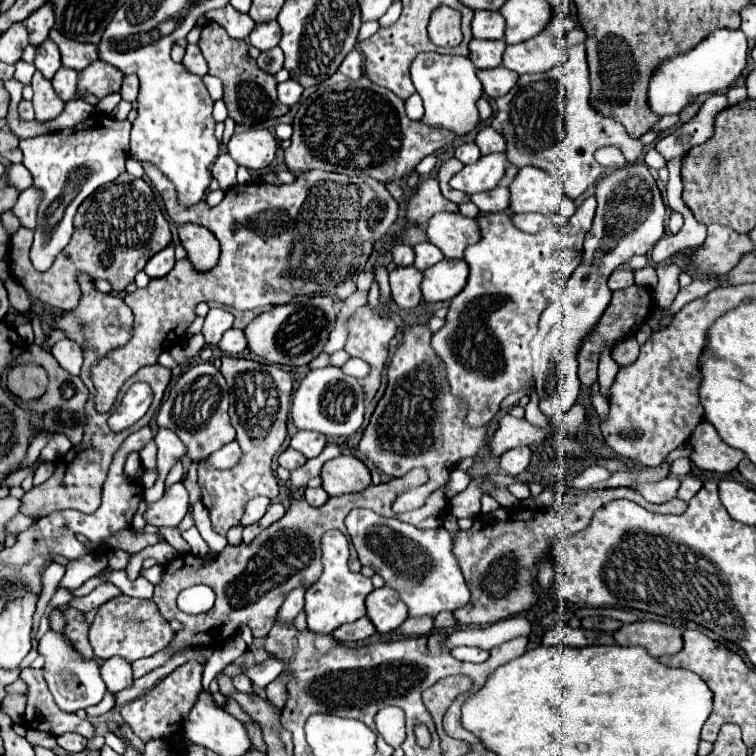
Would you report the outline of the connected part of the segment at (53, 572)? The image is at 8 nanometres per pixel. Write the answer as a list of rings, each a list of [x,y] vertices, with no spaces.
[[[51,563],[45,567],[45,571],[41,573],[41,595],[36,605],[36,611],[33,615],[33,629],[37,632],[39,623],[45,607],[47,607],[47,601],[53,597],[53,593],[57,591],[57,585],[63,577],[63,565],[59,563]]]

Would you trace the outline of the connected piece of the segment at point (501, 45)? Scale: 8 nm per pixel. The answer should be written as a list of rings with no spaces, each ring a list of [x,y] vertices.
[[[473,39],[469,43],[471,55],[469,59],[477,69],[491,69],[501,65],[501,55],[505,51],[505,41],[485,41],[485,39]]]

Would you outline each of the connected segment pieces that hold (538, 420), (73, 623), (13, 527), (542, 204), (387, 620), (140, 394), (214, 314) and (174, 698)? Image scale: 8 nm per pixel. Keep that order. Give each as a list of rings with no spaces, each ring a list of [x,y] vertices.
[[[531,397],[531,401],[529,401],[529,405],[527,405],[527,419],[533,423],[533,425],[543,425],[547,419],[545,419],[545,415],[539,411],[539,407],[537,407],[537,397]]]
[[[67,607],[63,611],[65,615],[65,637],[79,649],[79,653],[83,653],[85,659],[93,659],[93,649],[89,645],[89,639],[87,639],[87,633],[89,633],[89,625],[85,623],[83,619],[83,613],[79,613],[77,609],[71,609]]]
[[[15,515],[9,523],[7,523],[7,529],[5,529],[5,533],[7,535],[19,535],[21,531],[25,531],[25,529],[29,529],[29,525],[33,523],[33,519],[31,517],[25,517],[25,515]]]
[[[521,167],[513,183],[509,185],[509,191],[511,213],[537,211],[551,215],[561,209],[567,209],[567,215],[575,213],[575,203],[563,193],[559,183],[539,167]]]
[[[391,587],[375,589],[367,597],[367,617],[373,621],[381,635],[395,631],[407,617],[407,605],[403,605],[399,593]]]
[[[147,383],[131,385],[129,391],[123,395],[121,405],[109,417],[111,431],[117,433],[117,431],[123,431],[123,429],[131,427],[133,423],[137,423],[147,413],[151,401],[153,401],[153,393]]]
[[[213,307],[203,323],[203,337],[207,345],[217,345],[227,329],[233,325],[233,315],[223,307]]]
[[[195,661],[181,665],[169,677],[165,677],[161,683],[157,683],[151,691],[147,691],[143,697],[125,703],[121,709],[123,721],[133,729],[133,733],[143,743],[147,743],[151,739],[163,739],[163,741],[167,741],[167,745],[173,753],[179,753],[179,749],[185,745],[177,741],[177,735],[181,731],[183,721],[187,719],[187,713],[191,711],[191,705],[195,705],[195,701],[201,693],[201,673],[203,673],[203,667]]]

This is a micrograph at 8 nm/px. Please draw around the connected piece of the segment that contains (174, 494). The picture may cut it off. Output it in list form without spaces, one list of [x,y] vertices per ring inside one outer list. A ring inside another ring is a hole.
[[[173,483],[159,501],[147,503],[147,509],[143,513],[145,521],[155,527],[177,527],[181,519],[189,511],[189,493],[185,485]]]

